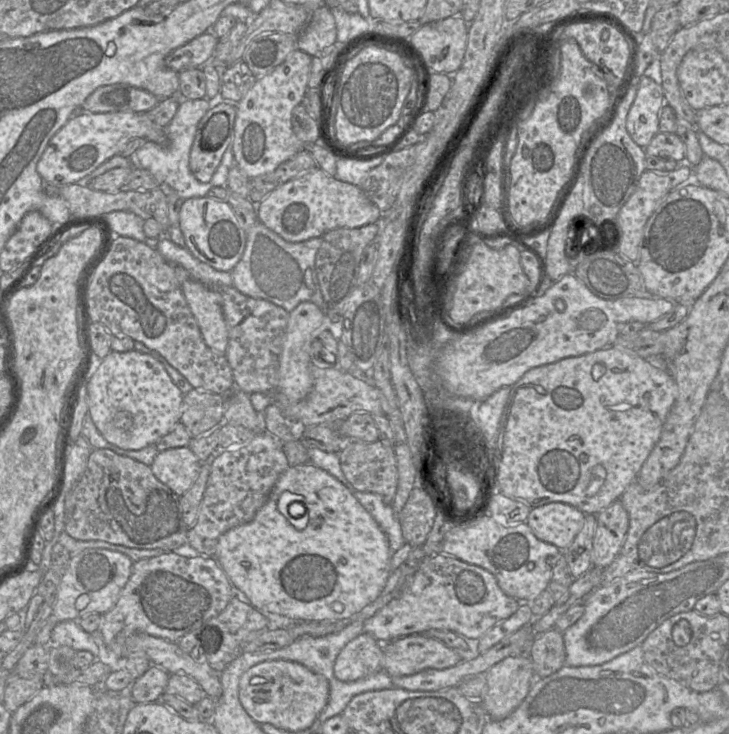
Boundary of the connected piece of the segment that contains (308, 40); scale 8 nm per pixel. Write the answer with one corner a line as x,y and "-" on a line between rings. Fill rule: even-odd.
327,6
315,9
310,24
297,37
297,48
311,57
337,42
337,28
332,10

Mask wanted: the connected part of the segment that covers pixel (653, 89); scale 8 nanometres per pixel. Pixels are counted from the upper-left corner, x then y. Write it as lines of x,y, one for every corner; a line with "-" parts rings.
641,76
636,96
626,118
627,132
640,147
645,148
659,132
658,114
664,103
661,85

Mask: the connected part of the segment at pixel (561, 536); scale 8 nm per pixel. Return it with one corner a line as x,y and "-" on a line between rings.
553,502
531,508
526,523
539,540
565,550
582,529
585,516
573,506

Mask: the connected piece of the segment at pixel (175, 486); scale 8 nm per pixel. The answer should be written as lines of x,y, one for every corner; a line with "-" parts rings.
179,447
159,452
150,467
160,482
181,497
197,479
201,465
189,447

